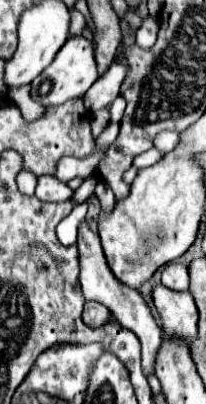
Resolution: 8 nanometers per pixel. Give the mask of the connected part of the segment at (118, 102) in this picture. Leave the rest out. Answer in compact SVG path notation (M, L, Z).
M116 97L116 99L112 101L112 105L110 105L110 121L112 121L112 123L120 123L122 115L124 115L124 109L126 109L124 99L122 99L122 97Z

